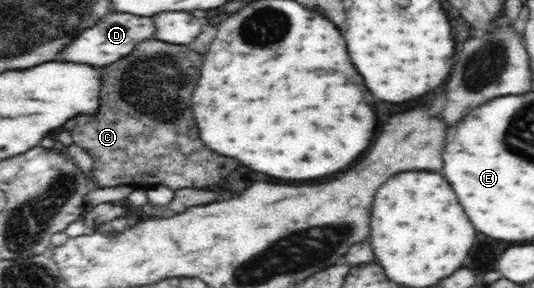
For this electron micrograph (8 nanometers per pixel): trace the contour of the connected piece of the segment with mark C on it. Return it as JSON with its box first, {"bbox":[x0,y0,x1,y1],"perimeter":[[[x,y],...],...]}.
{"bbox":[71,38,238,192],"perimeter":[[[156,38],[138,42],[136,48],[120,60],[101,67],[100,105],[96,115],[79,115],[71,130],[74,144],[93,158],[93,182],[101,187],[129,185],[148,192],[166,185],[171,189],[206,189],[228,176],[238,162],[212,152],[199,139],[198,124],[192,116],[192,88],[201,76],[204,56],[186,44],[168,44]]]}

